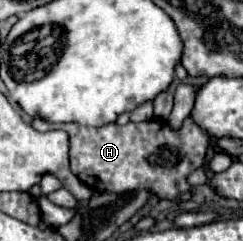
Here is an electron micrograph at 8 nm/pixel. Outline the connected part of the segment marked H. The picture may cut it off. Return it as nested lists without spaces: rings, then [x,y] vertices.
[[[33,119],[33,129],[49,131],[49,129],[63,129],[69,135],[69,165],[71,171],[93,191],[109,191],[109,193],[123,193],[133,189],[151,189],[161,199],[191,199],[191,185],[187,183],[187,175],[205,163],[205,153],[209,149],[207,133],[197,127],[191,119],[183,123],[179,131],[173,131],[165,121],[145,121],[145,123],[127,123],[117,125],[109,123],[103,127],[87,127],[79,123],[47,123],[43,119]]]

